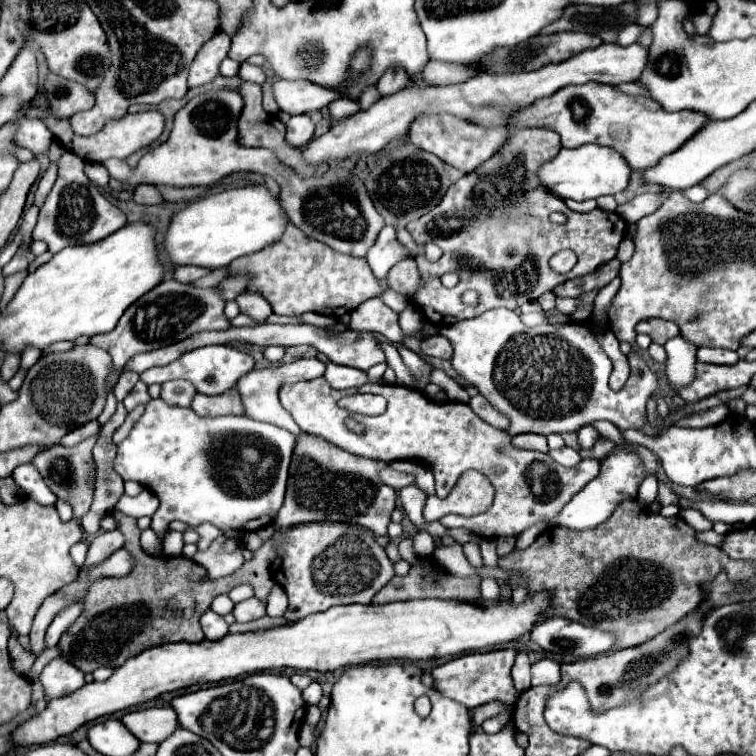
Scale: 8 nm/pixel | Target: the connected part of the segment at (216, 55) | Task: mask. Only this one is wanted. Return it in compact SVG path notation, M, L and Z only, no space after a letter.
M220 32L212 40L208 40L198 56L194 58L190 66L190 76L188 76L188 86L204 86L212 82L220 74L220 62L228 56L230 50L230 36Z

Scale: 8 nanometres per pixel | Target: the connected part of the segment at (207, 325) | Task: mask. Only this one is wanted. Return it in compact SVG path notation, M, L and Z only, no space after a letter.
M166 280L166 282L158 284L154 290L150 290L148 294L144 294L140 300L136 300L122 314L122 318L118 320L118 324L112 332L92 336L90 344L106 350L112 356L114 370L110 372L110 376L106 380L108 388L112 388L132 356L136 356L140 352L158 350L162 346L170 346L196 332L226 330L226 328L230 328L230 324L228 324L228 318L224 316L224 302L214 288L200 290L190 284Z

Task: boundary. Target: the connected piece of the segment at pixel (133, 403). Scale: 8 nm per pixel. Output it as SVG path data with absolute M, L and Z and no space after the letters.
M138 382L132 392L124 398L124 406L128 412L132 412L138 404L146 404L150 400L150 394L148 394L148 386L144 382Z

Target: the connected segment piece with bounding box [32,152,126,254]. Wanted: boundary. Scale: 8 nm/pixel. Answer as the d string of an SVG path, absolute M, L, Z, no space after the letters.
M64 152L64 156L58 162L58 180L46 196L44 206L40 208L38 224L34 228L32 238L44 240L50 252L56 254L66 246L98 242L120 230L124 224L124 212L116 208L112 202L108 202L84 174L84 160L80 156L74 156L72 152Z

